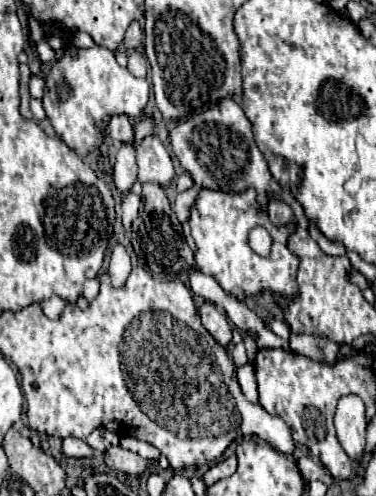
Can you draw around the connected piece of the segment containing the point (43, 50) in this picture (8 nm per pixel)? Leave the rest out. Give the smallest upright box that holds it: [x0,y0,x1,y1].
[36,41,56,63]

